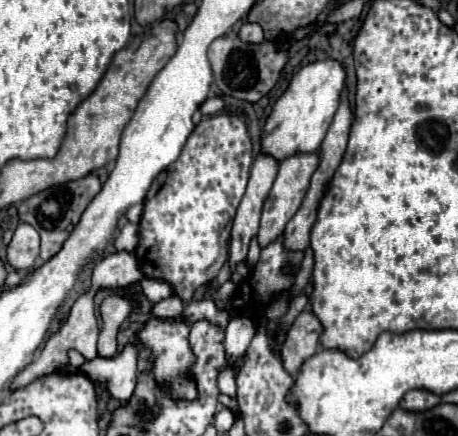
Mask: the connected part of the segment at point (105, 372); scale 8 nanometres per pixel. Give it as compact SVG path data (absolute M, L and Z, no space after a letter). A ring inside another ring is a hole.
M128 343L124 349L112 359L92 359L82 371L92 379L106 383L112 397L118 401L128 401L132 397L136 375L138 375L138 345Z

